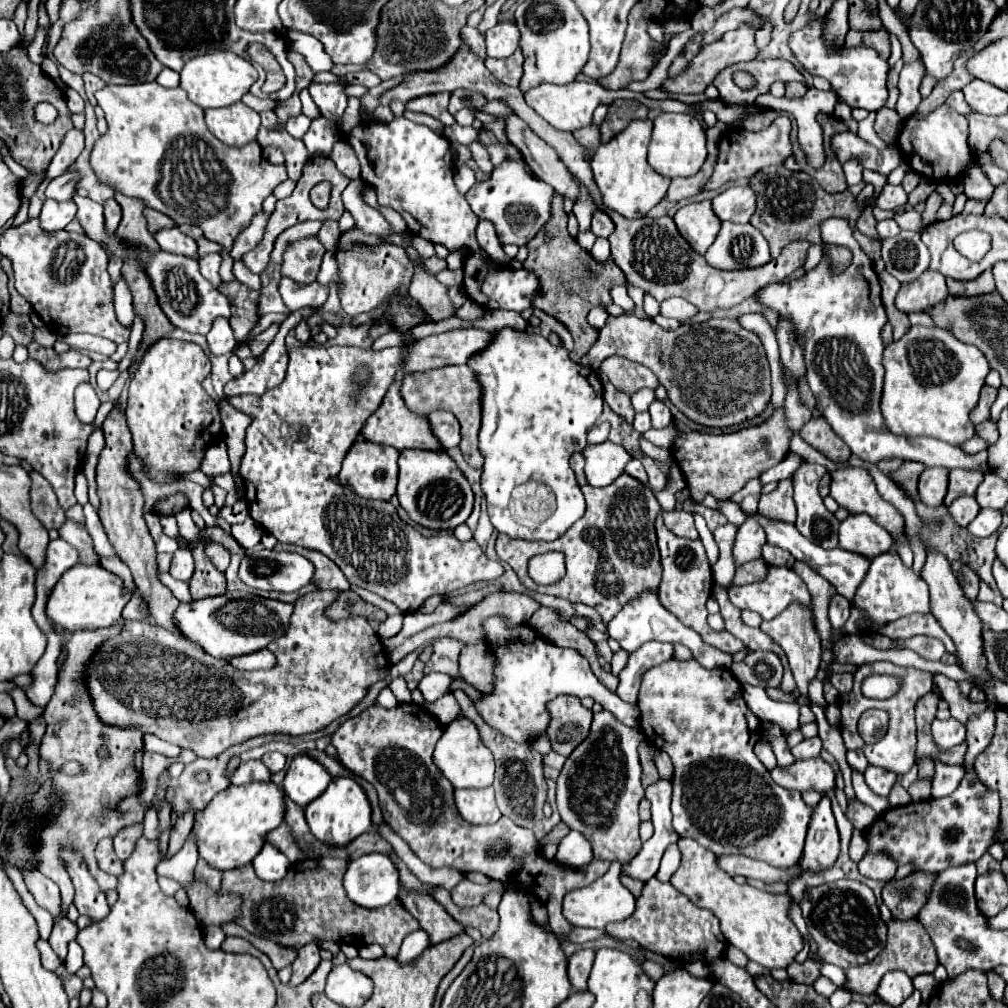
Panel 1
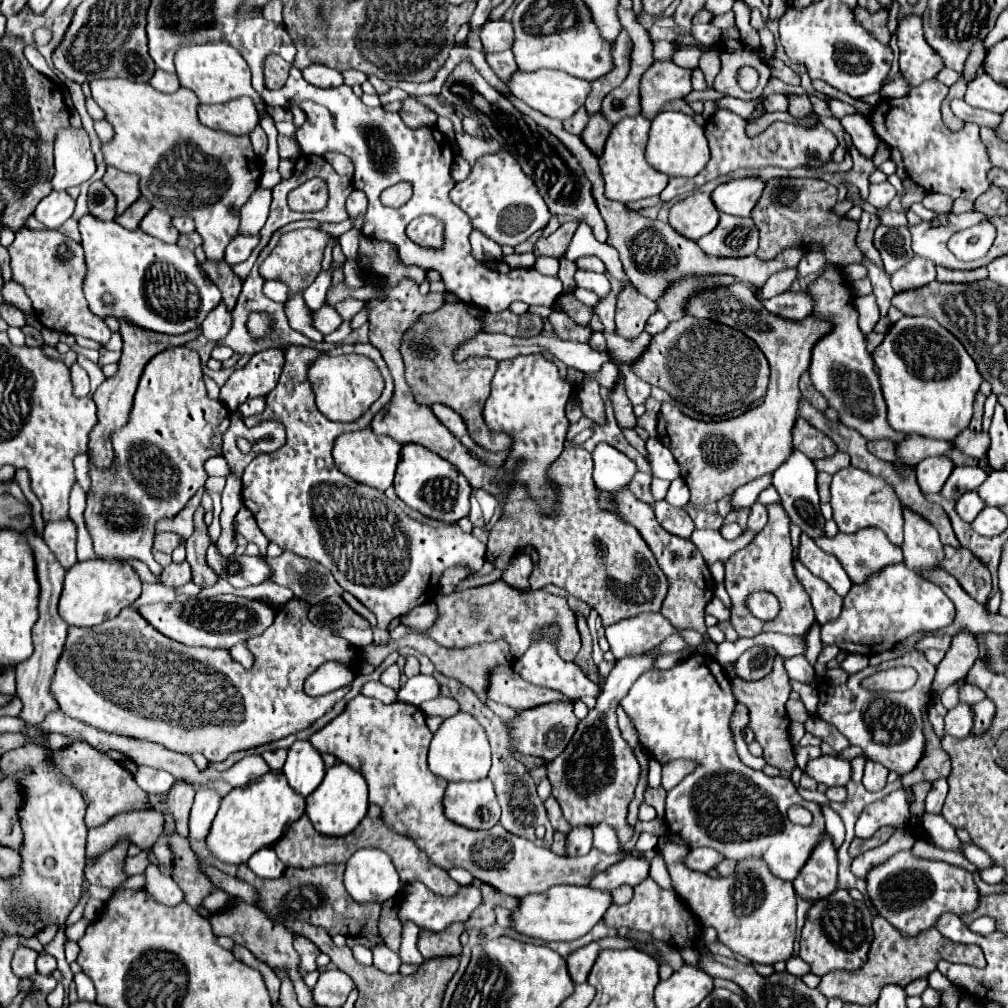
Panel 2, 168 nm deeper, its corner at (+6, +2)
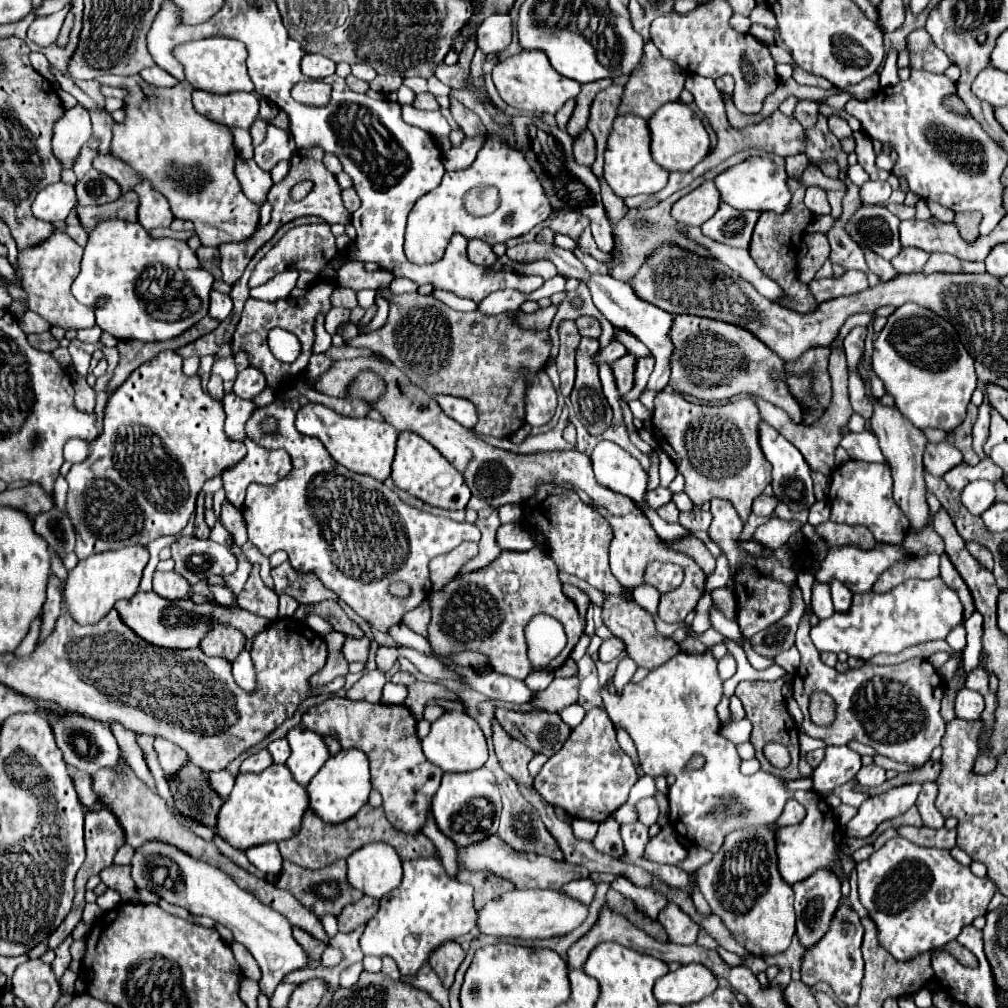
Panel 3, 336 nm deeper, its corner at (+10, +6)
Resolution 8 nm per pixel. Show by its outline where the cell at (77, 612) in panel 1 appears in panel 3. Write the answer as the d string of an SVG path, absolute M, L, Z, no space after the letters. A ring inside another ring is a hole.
M142 545L124 547L118 551L104 551L100 555L92 555L88 559L78 561L74 569L68 571L68 579L64 585L64 605L72 619L80 623L96 623L104 617L116 601L128 599L138 591L142 569L148 563L148 549Z

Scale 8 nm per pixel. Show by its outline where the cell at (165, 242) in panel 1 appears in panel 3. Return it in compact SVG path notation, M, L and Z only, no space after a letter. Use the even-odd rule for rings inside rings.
M142 181L136 187L136 193L140 195L140 207L138 207L138 223L150 231L156 227L170 227L174 215L168 209L168 201L164 201L164 197L160 197L160 193L156 193L148 181Z

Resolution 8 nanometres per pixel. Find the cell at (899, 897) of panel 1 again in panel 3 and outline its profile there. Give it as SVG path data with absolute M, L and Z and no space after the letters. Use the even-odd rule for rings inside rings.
M894 837L882 849L872 853L866 861L856 865L858 893L862 905L876 921L880 945L896 959L906 961L924 951L936 949L946 941L958 937L964 925L970 925L978 915L986 915L986 907L996 891L996 885L988 877L976 877L970 867L960 865L946 849L928 849L910 843L908 839Z

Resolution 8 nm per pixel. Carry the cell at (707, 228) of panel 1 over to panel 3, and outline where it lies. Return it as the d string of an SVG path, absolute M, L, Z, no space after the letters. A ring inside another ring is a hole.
M706 181L672 205L672 219L676 219L680 227L700 227L716 213L718 205L720 193L714 181Z

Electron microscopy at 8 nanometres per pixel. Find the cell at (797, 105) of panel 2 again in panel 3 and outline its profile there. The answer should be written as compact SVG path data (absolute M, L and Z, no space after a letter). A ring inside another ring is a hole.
M810 99L798 101L798 105L794 109L794 117L802 123L802 127L812 127L818 117L818 103L810 101Z

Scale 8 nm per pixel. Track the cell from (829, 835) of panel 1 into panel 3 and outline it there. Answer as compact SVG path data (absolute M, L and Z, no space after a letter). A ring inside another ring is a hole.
M818 869L792 889L796 893L796 935L804 947L812 947L828 931L828 921L842 899L840 881L832 871Z

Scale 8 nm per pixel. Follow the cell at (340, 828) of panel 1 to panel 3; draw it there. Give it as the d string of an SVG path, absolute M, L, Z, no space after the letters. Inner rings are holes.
M342 749L338 755L330 757L316 777L308 785L310 795L310 809L324 821L324 823L344 823L348 817L360 811L366 805L370 795L370 773L368 773L368 759L358 749Z

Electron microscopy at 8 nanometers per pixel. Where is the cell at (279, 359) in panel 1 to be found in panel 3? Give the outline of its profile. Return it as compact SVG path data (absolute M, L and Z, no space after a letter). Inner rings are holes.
M248 365L246 369L242 369L234 381L234 393L242 399L254 399L258 393L262 393L266 389L266 377L260 369Z

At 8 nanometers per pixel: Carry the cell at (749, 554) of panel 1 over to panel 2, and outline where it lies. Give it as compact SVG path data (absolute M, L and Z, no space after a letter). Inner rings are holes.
M754 503L750 507L750 519L748 519L748 529L760 531L764 529L764 525L768 523L768 513L766 513L766 505L762 503Z

